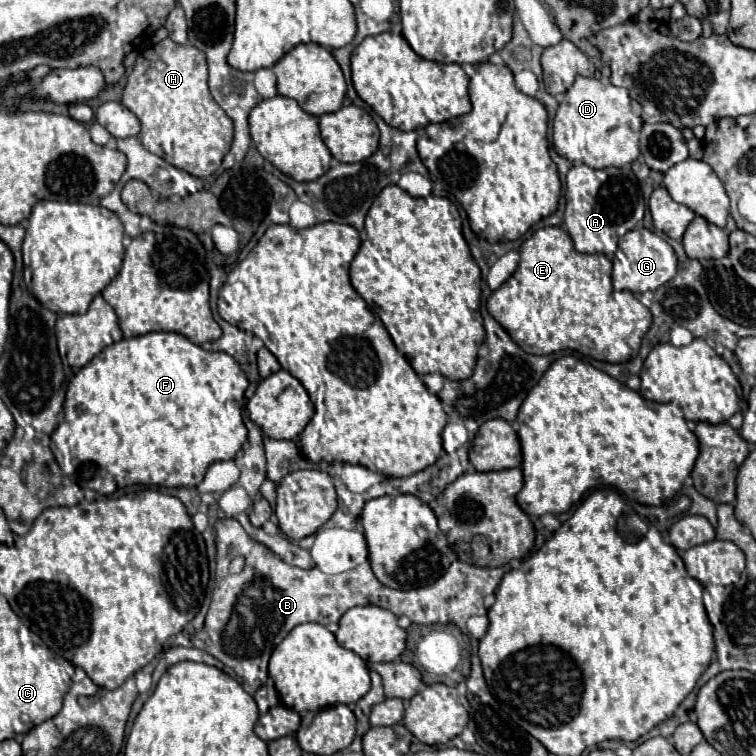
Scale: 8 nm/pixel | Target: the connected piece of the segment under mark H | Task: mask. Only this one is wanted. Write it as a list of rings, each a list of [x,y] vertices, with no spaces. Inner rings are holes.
[[[171,38],[143,50],[135,62],[133,72],[127,78],[127,86],[123,90],[123,106],[127,106],[141,122],[141,144],[155,156],[167,160],[175,168],[189,172],[191,176],[211,176],[219,166],[223,156],[229,152],[233,140],[233,122],[221,110],[221,106],[213,100],[207,88],[207,64],[205,54],[189,44],[177,44]]]

